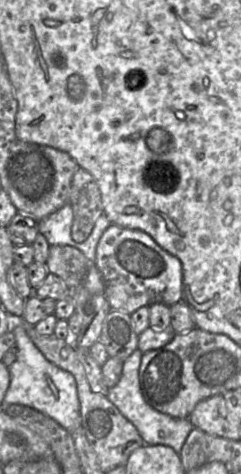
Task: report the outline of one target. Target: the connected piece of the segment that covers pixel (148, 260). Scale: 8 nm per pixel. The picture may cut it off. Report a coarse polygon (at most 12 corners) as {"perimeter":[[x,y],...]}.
{"perimeter":[[111,224],[94,265],[113,310],[182,301],[180,260]]}

